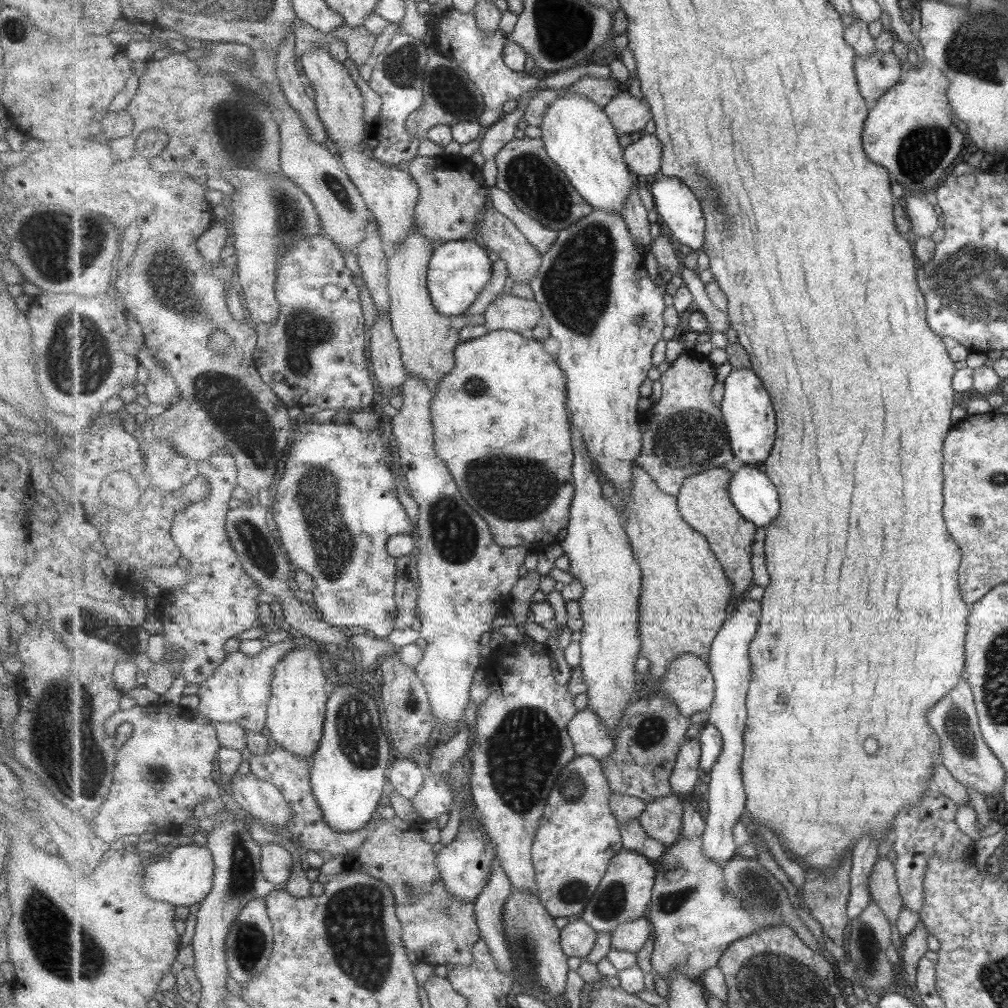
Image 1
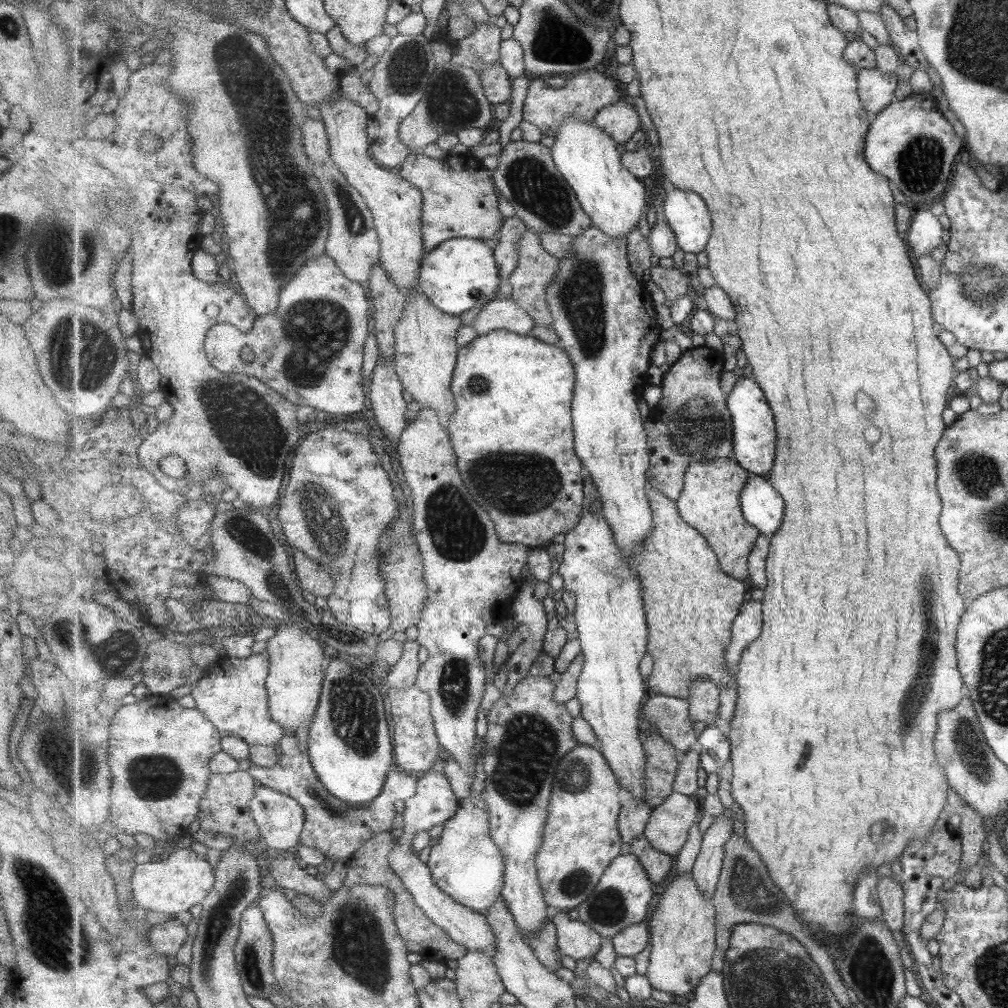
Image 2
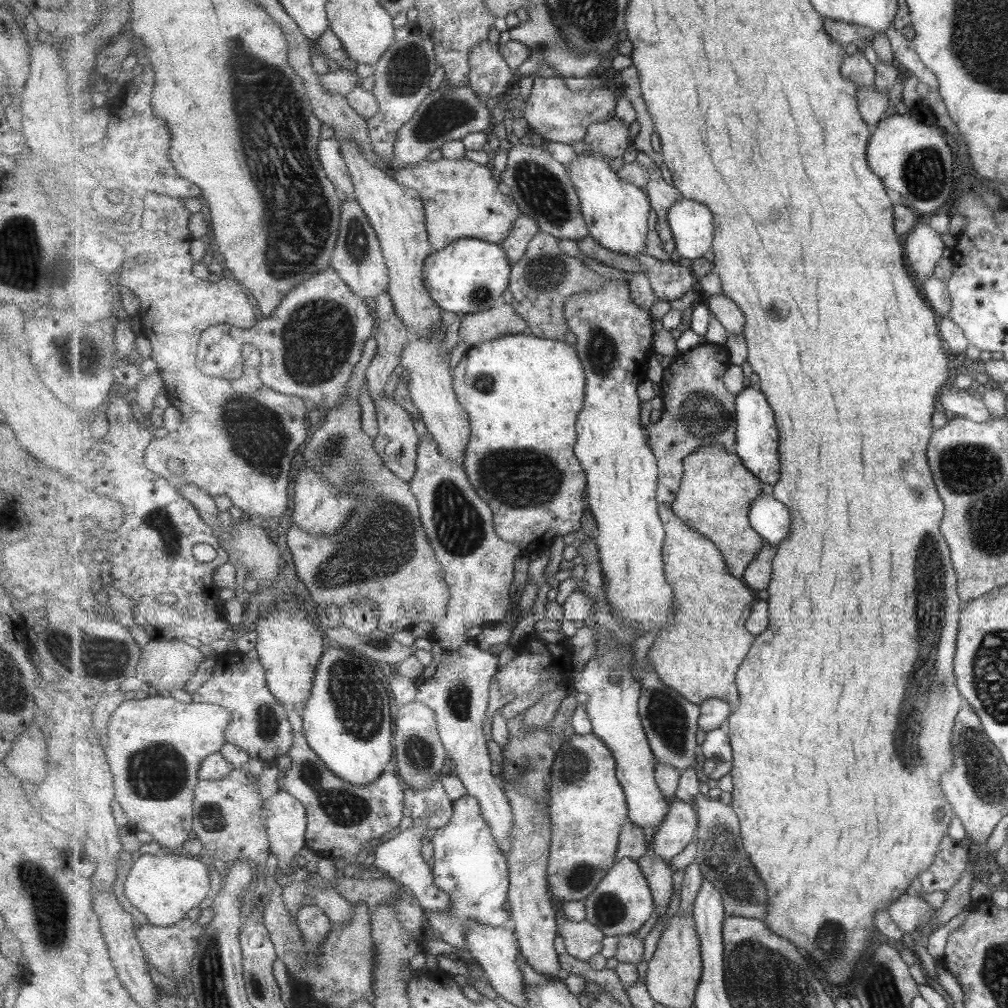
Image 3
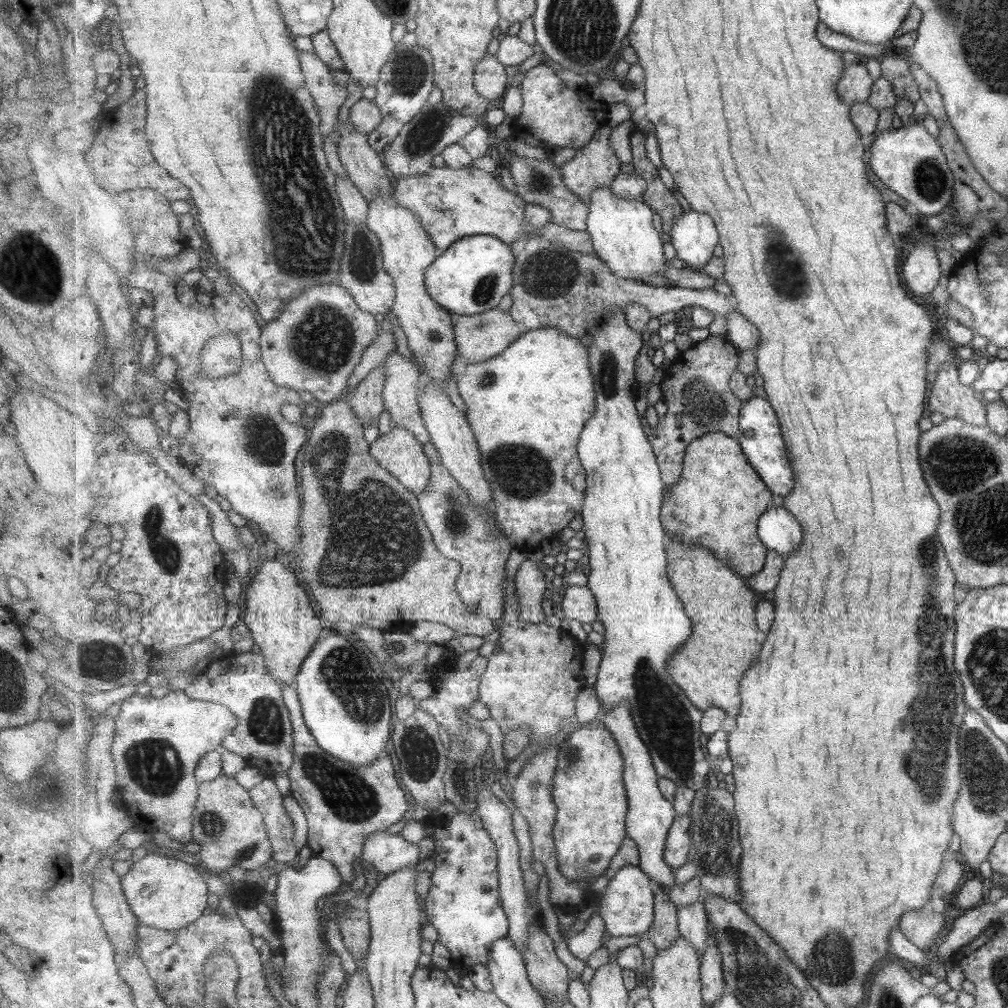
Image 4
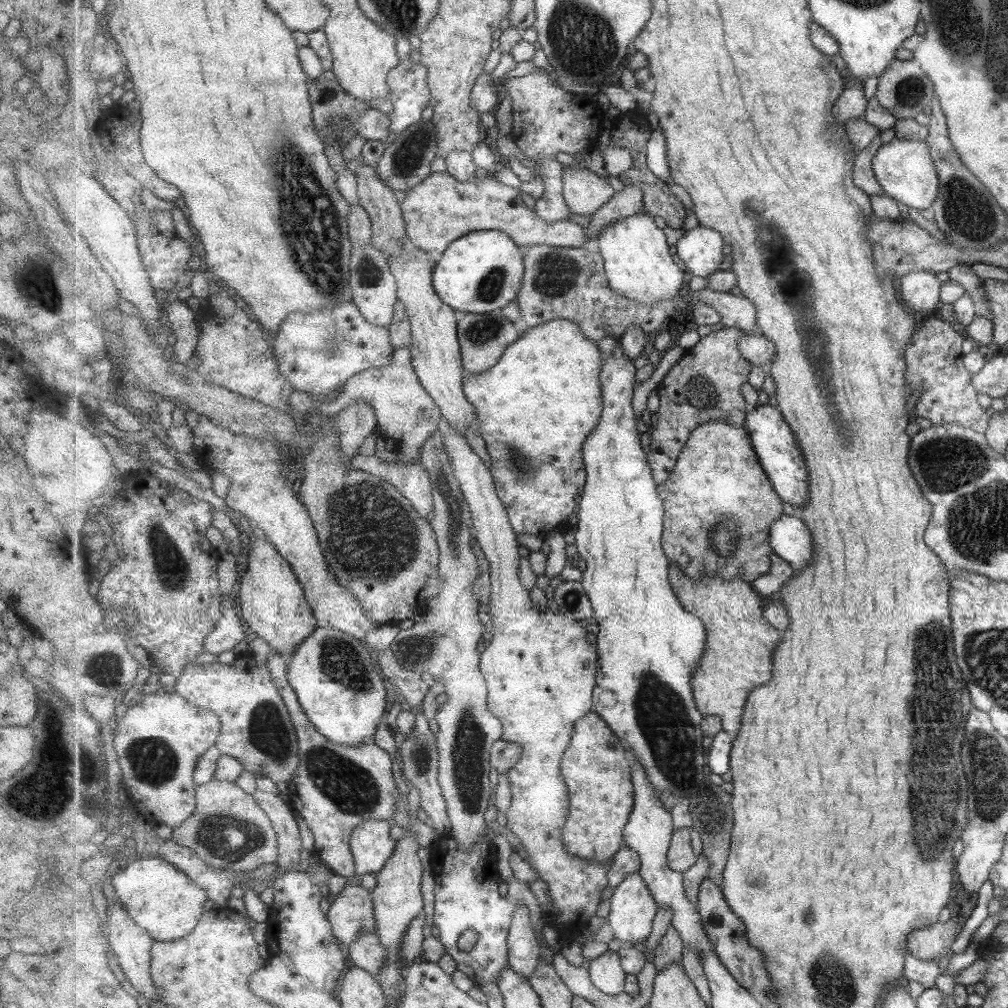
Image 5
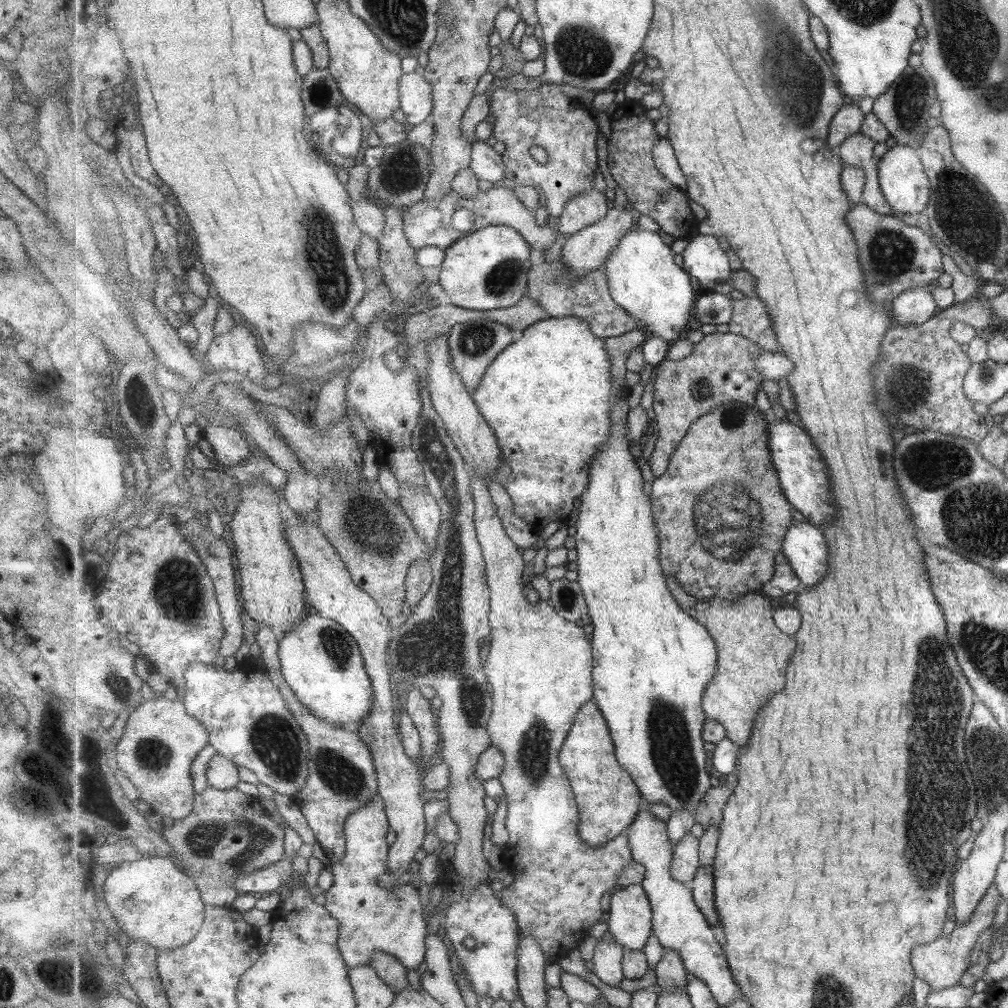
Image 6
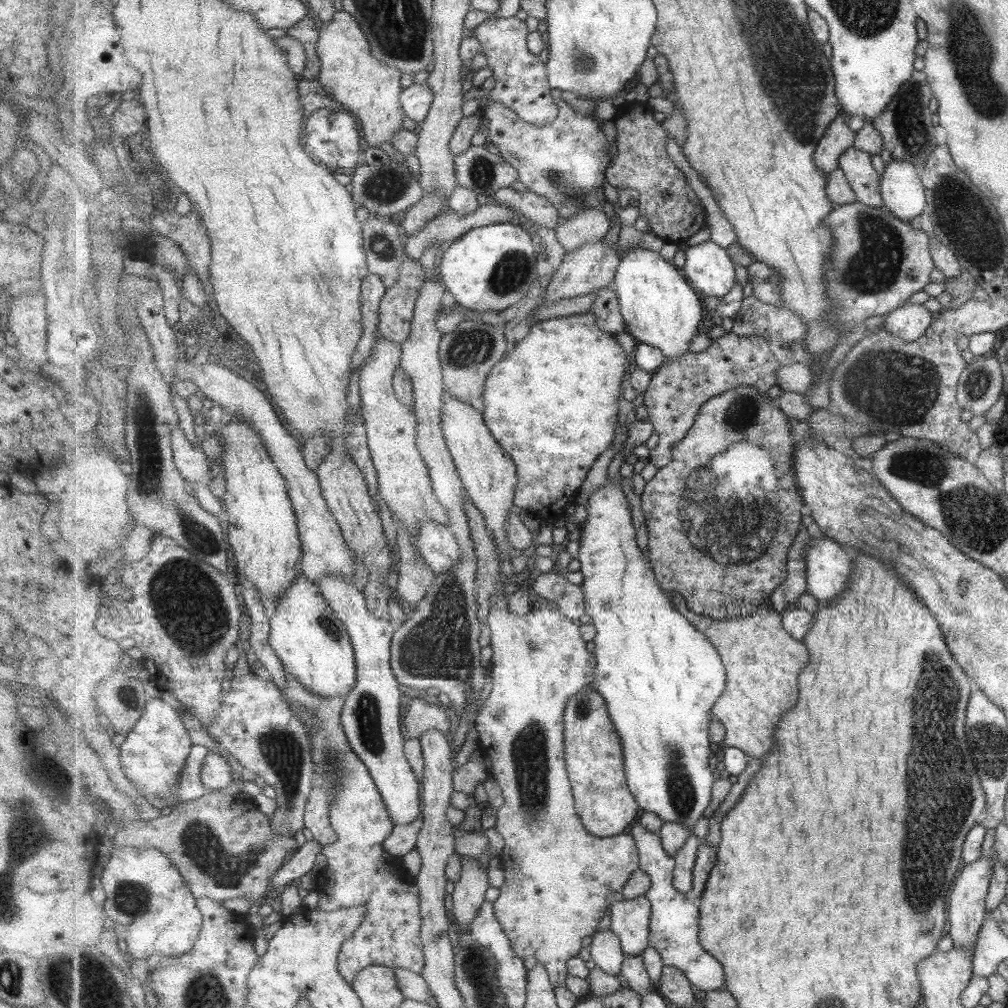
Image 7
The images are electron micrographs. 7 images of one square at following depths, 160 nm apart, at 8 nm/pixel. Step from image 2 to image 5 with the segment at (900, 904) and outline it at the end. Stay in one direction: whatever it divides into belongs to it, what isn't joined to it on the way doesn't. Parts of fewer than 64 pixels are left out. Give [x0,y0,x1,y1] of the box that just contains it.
[906,920,963,965]

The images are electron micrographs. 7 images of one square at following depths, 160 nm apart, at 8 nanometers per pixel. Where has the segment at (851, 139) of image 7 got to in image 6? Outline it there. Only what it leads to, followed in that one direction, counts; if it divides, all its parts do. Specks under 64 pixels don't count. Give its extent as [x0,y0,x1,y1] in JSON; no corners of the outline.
[830,101,866,151]

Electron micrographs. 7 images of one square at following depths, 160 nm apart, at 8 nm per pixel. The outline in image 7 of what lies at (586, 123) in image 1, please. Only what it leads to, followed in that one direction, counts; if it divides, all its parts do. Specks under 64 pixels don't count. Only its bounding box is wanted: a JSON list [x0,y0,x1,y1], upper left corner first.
[613,246,705,360]

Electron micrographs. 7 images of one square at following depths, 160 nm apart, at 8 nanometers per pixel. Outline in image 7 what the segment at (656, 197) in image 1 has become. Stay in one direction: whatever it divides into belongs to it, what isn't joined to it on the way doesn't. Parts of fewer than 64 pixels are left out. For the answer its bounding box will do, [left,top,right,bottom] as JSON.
[684,239,736,297]

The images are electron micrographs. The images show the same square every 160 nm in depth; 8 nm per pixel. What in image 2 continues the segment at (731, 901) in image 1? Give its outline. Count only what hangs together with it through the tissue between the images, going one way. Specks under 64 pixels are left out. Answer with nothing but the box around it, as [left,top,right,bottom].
[645,870,718,1001]

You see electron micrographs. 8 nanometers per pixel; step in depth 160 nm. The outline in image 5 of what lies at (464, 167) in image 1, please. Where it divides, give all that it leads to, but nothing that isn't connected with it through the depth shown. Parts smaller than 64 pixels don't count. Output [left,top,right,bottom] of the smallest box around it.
[402,172,589,256]

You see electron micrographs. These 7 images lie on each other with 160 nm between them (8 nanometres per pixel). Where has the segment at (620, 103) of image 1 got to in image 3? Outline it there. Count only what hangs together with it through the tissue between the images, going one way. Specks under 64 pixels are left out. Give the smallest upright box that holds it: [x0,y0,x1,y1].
[582,118,632,161]

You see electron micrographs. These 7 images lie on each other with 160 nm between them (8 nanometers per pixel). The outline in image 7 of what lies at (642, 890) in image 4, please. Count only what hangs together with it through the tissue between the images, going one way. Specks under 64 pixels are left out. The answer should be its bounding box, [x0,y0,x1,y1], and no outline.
[610,896,652,956]

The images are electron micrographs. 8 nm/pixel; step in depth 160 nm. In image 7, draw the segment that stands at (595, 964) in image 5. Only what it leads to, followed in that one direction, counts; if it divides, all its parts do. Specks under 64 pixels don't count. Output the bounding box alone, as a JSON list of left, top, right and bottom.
[588,929,627,976]

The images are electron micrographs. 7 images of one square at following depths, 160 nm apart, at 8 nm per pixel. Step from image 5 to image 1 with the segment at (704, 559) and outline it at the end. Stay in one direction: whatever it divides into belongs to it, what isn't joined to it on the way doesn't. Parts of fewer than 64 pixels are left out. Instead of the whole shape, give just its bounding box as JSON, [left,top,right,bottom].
[678,468,758,598]

